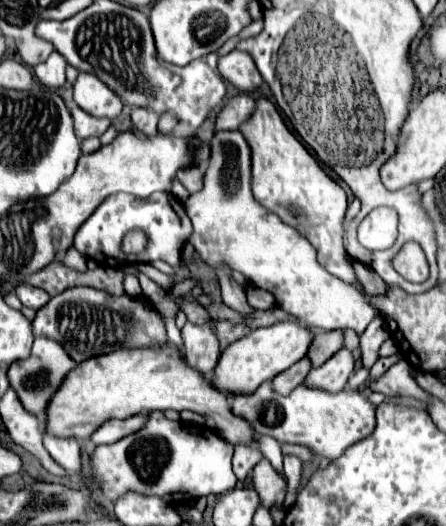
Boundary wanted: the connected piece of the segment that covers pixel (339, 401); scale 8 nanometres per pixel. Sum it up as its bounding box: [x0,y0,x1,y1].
[228,380,374,460]

